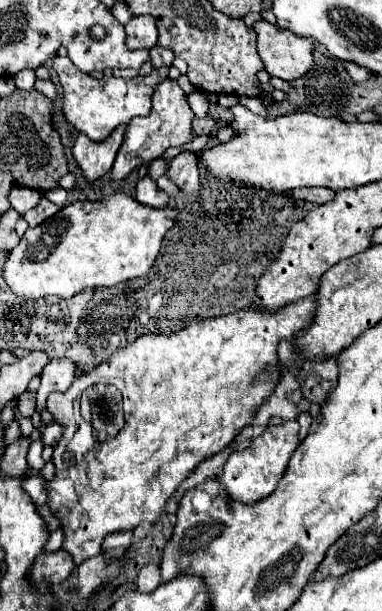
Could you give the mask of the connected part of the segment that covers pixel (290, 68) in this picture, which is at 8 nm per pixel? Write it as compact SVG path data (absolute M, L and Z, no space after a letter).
M266 19L256 21L254 31L258 33L258 55L272 77L294 81L308 73L314 63L312 39L298 37Z

